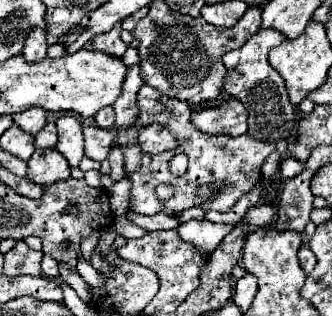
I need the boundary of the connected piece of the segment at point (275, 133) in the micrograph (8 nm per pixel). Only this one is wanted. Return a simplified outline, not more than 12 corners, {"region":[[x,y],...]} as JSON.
{"region":[[260,29],[222,61],[224,91],[244,103],[248,133],[288,139],[296,109],[268,51],[286,37]]}

